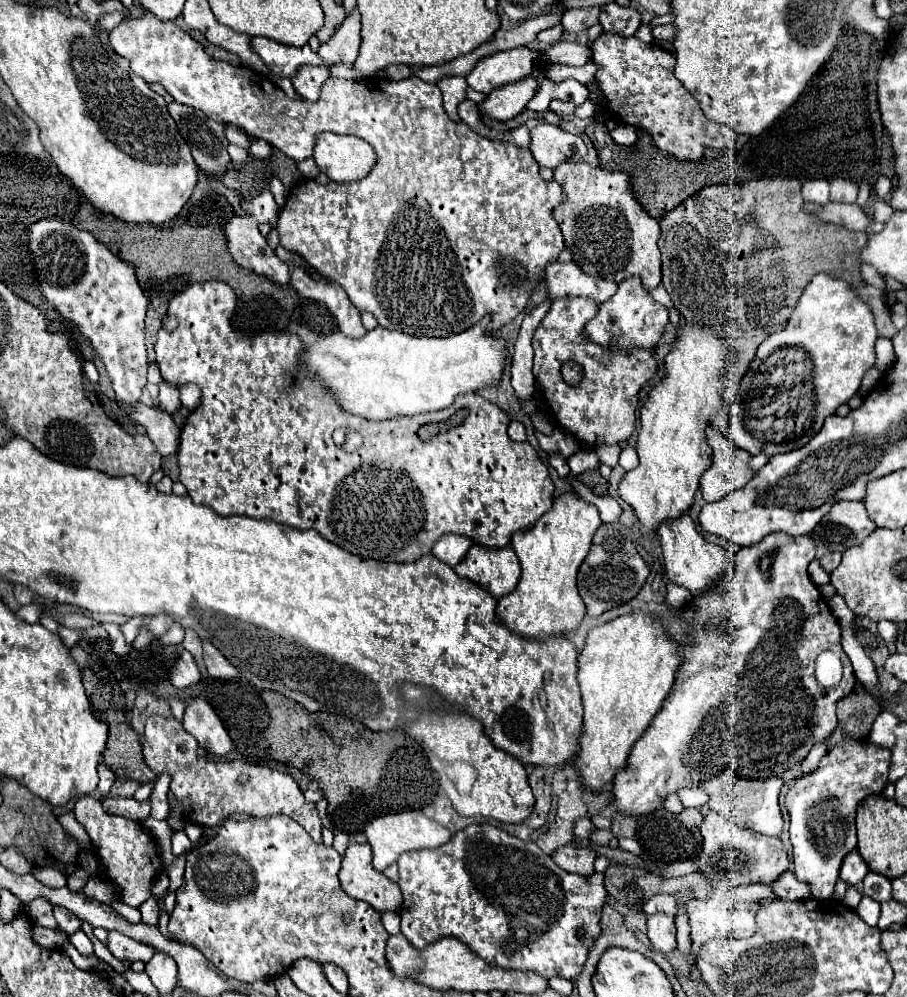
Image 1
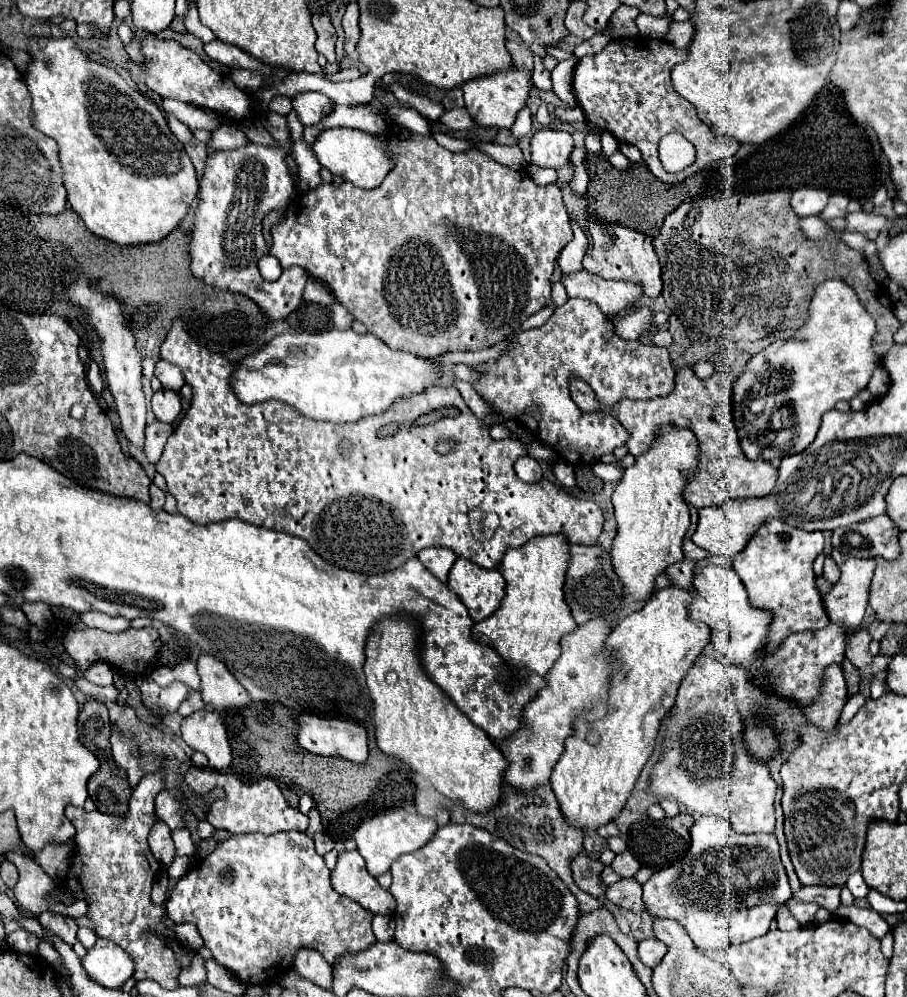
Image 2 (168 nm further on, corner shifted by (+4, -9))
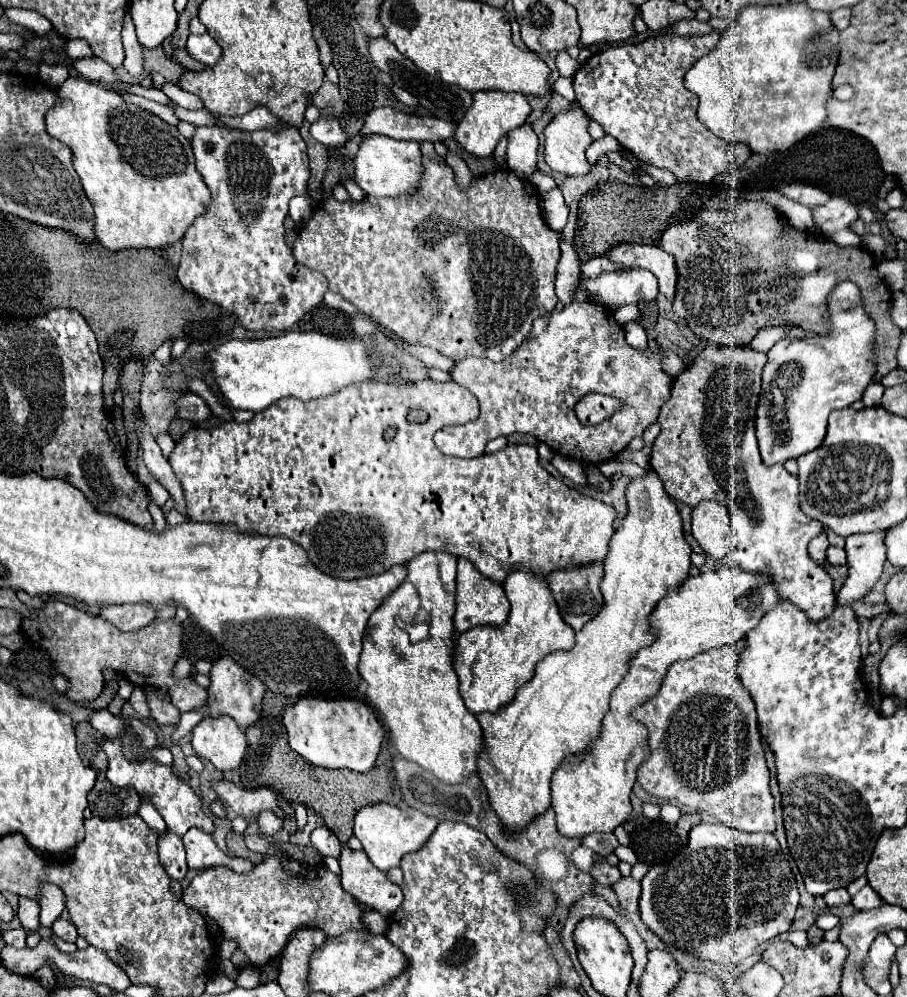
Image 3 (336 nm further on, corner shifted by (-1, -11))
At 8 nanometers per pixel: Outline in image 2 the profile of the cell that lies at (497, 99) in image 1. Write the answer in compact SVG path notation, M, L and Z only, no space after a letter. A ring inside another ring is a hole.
M465 109L445 111L445 113L439 117L439 121L441 121L445 127L453 129L453 131L465 131L465 129L473 129L473 127L475 127L473 119L469 117L469 113L467 113Z

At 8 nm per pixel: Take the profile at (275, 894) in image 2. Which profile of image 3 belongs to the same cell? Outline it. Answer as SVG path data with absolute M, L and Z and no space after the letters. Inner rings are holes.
M246 835L246 847L252 853L260 853L264 857L258 865L254 865L250 873L234 873L230 869L200 871L192 879L192 883L182 891L182 901L188 907L196 909L202 917L212 919L220 927L224 939L236 941L238 949L246 953L246 959L250 961L250 965L260 967L276 959L284 951L290 935L302 927L322 929L326 937L338 937L346 931L368 931L362 917L364 911L360 903L342 889L340 877L334 875L324 863L310 865L310 863L296 861L286 851L280 849L280 841L268 841L262 835Z

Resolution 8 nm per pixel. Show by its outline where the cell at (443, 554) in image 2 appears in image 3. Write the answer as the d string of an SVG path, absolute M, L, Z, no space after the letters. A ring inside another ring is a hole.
M424 551L408 563L406 581L370 617L358 663L358 671L368 683L366 693L380 711L394 749L446 785L464 783L478 773L476 763L484 745L482 727L476 715L466 709L452 669L456 561L446 551ZM396 619L428 623L430 635L424 643L430 645L410 643L408 633L398 629Z

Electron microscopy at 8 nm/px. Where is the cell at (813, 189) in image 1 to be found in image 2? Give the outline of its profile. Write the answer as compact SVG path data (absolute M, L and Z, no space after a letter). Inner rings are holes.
M803 187L793 191L791 195L791 207L797 215L805 217L805 215L819 215L823 211L823 207L829 201L829 193L821 191L821 189L811 189L811 187Z

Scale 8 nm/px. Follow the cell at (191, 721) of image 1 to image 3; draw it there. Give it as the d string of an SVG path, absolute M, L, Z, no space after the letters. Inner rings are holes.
M228 715L204 717L192 729L192 747L198 757L208 759L218 771L230 771L246 755L246 737Z

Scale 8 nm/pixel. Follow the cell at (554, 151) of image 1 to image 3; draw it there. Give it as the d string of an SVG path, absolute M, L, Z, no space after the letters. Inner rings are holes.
M580 107L556 115L556 119L544 129L544 161L562 175L584 175L590 171L590 163L584 153L592 143L588 135L588 119Z

